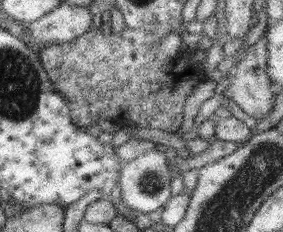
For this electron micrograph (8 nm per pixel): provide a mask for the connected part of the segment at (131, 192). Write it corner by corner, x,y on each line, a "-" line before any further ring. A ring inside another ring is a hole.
149,149
135,159
123,163
119,183
121,200
132,210
141,213
151,213
166,205
171,198
171,154
165,154
156,149

